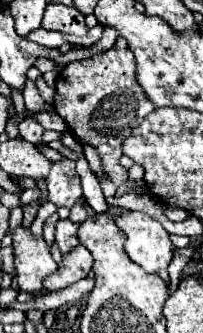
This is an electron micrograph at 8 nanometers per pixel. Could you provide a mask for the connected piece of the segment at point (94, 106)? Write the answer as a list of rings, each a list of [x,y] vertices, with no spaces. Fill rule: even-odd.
[[[115,46],[105,53],[95,55],[93,59],[69,63],[57,75],[55,89],[57,93],[53,107],[59,117],[63,117],[69,131],[79,139],[79,143],[97,149],[107,179],[115,187],[121,187],[129,179],[127,169],[119,163],[123,155],[121,143],[129,137],[135,125],[139,125],[155,109],[155,105],[143,93],[143,87],[139,87],[139,81],[135,77],[135,57],[131,55],[131,50]]]

